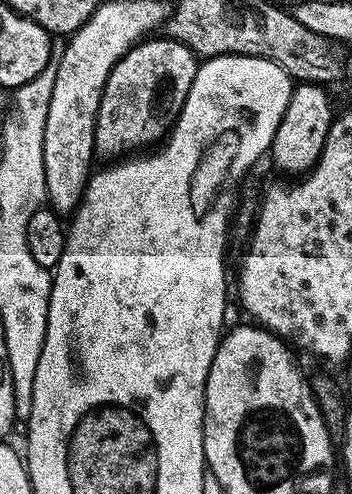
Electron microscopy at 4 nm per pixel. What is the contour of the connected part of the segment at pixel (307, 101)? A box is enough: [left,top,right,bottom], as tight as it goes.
[271,83,335,173]

